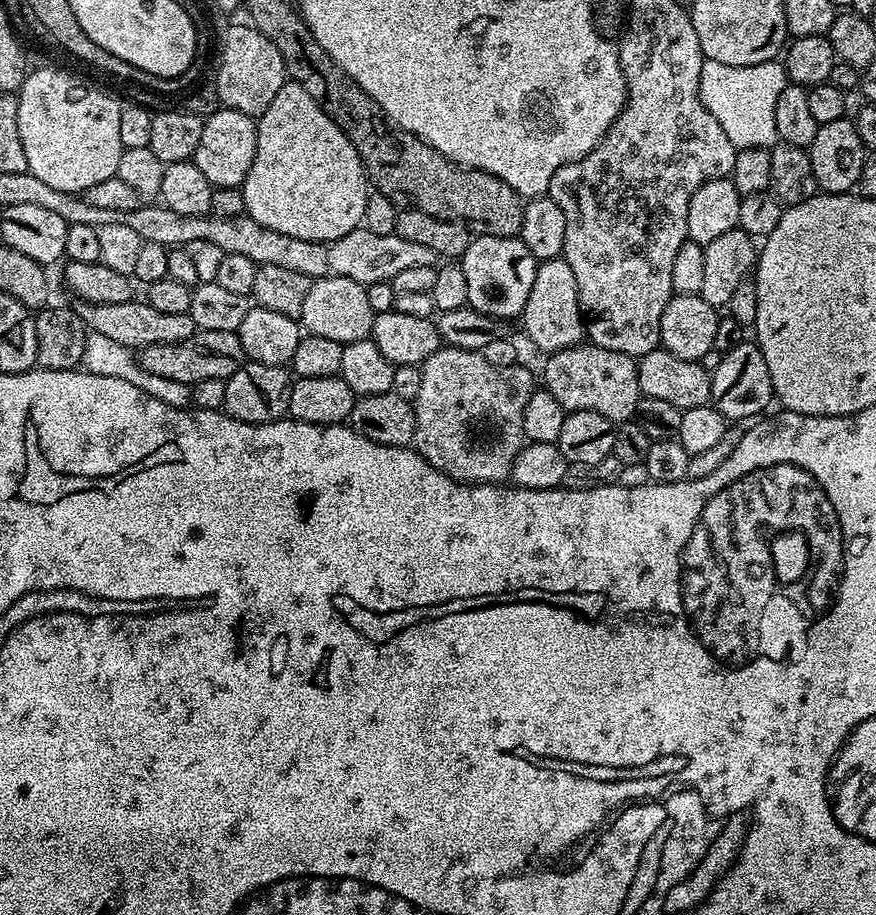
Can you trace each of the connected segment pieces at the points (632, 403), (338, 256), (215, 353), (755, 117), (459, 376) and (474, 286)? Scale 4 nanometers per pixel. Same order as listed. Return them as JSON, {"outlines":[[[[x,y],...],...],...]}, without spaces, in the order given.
{"outlines":[[[[581,342],[572,348],[563,348],[551,353],[544,364],[543,387],[558,402],[562,402],[565,413],[577,412],[578,410],[594,410],[594,414],[602,414],[602,418],[612,421],[619,426],[625,421],[631,421],[636,415],[636,407],[642,399],[638,386],[638,370],[636,369],[637,357],[618,354],[618,350],[606,350],[602,346],[591,342]]],[[[362,226],[354,229],[350,234],[331,241],[328,244],[330,256],[330,273],[342,278],[350,278],[362,285],[373,284],[387,280],[391,282],[394,274],[399,274],[409,266],[430,266],[437,263],[434,250],[420,245],[418,242],[406,242],[406,238],[398,235],[370,234]]],[[[197,330],[190,338],[173,344],[155,344],[139,349],[139,364],[158,378],[174,378],[174,382],[197,384],[206,378],[228,380],[246,362],[242,342],[236,332],[226,330]]],[[[779,59],[770,62],[758,62],[758,66],[722,66],[722,62],[705,60],[700,79],[700,97],[718,118],[726,138],[734,142],[737,150],[743,148],[771,149],[778,137],[774,126],[774,110],[778,103],[778,94],[782,94],[788,76]]],[[[441,346],[420,368],[422,387],[414,401],[416,425],[411,447],[430,466],[452,480],[466,484],[499,484],[512,475],[514,458],[518,458],[526,441],[522,430],[522,414],[526,414],[526,402],[530,402],[532,393],[537,391],[538,380],[532,377],[528,368],[513,366],[499,368],[486,362],[483,351],[470,348]]],[[[476,236],[459,261],[462,274],[466,274],[467,307],[497,322],[523,317],[537,263],[534,254],[515,236]]]]}

